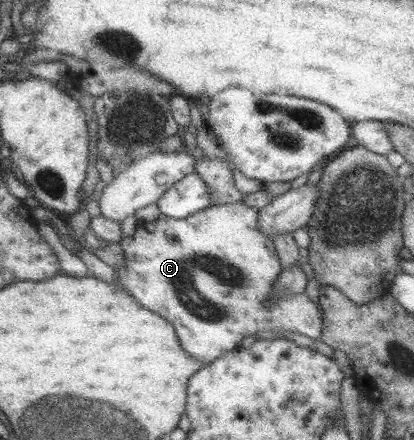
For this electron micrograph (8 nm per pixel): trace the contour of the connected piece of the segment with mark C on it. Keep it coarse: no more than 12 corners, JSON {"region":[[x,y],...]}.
{"region":[[257,209],[160,213],[115,275],[207,365],[262,330],[321,336],[273,290]]}

